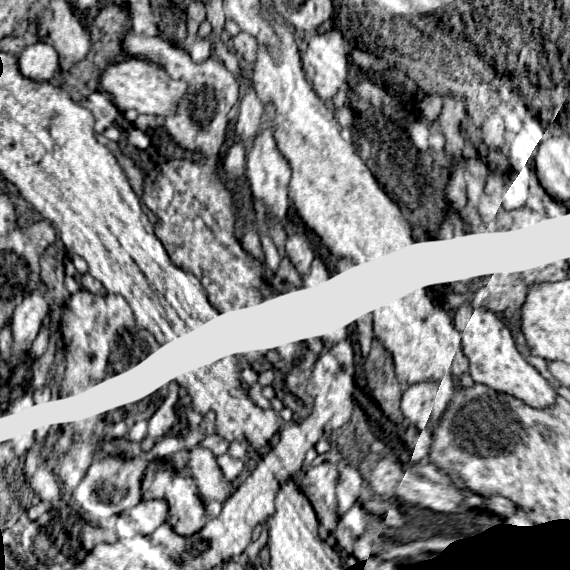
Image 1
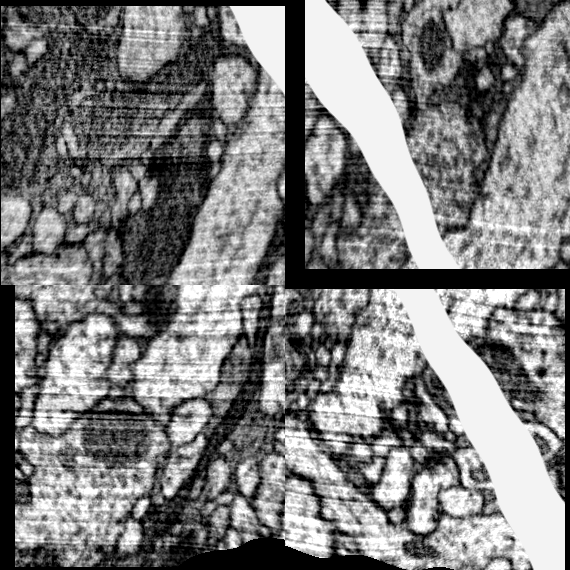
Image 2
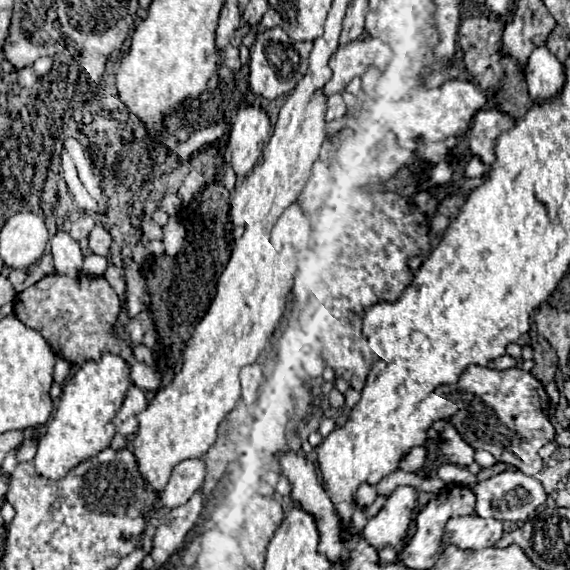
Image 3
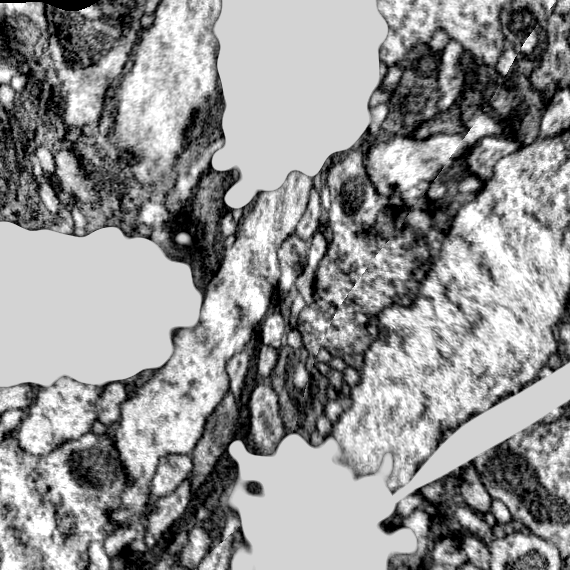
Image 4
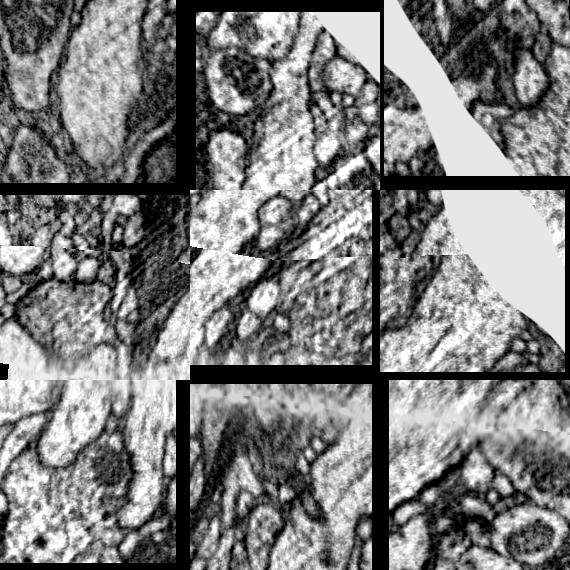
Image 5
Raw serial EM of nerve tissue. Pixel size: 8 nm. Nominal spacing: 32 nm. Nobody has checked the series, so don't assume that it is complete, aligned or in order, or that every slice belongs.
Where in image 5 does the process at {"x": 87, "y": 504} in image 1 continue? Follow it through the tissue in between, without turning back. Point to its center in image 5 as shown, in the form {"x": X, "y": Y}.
{"x": 530, "y": 533}

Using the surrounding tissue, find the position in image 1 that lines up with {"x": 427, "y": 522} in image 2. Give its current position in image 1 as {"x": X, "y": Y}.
{"x": 183, "y": 526}

